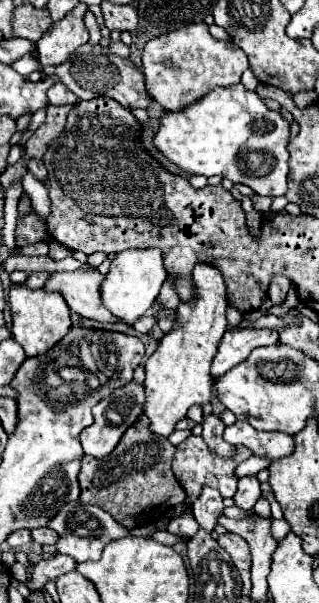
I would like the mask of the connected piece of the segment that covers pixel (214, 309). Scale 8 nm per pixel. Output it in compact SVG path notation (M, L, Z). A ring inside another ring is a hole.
M197 263L191 271L191 281L195 283L193 297L179 303L173 329L165 333L157 345L157 351L145 363L145 415L151 421L151 431L161 437L169 437L173 433L175 423L185 417L191 405L209 403L213 395L213 379L209 367L227 329L227 287L221 271L215 265Z

